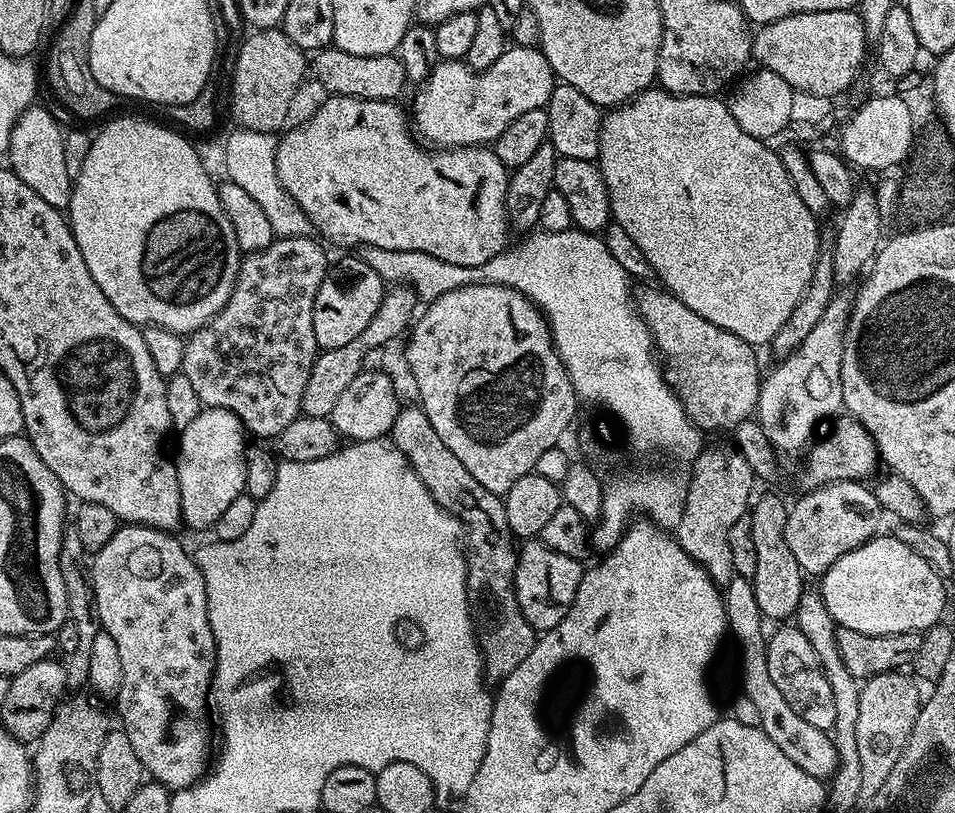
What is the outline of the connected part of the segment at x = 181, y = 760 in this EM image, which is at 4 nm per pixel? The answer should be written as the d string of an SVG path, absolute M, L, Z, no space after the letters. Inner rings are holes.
M124 524L117 527L116 533L106 546L102 546L94 553L90 560L90 579L92 592L96 595L96 609L100 619L100 627L110 638L114 638L118 645L118 654L122 658L122 682L119 692L115 693L116 708L120 711L119 727L130 738L134 746L134 754L142 762L145 773L155 783L163 784L169 790L189 788L205 775L210 768L210 756L208 760L208 743L214 740L214 732L208 729L210 724L210 693L212 691L212 676L216 673L216 643L214 642L214 630L210 630L210 618L206 606L206 586L202 582L202 574L198 570L195 559L187 552L172 532L164 532L160 528L151 528L145 524Z

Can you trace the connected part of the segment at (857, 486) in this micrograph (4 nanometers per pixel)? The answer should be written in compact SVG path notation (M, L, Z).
M838 480L833 484L824 484L821 488L805 491L803 494L805 496L788 509L785 540L790 546L791 553L797 558L798 566L809 577L810 575L816 576L815 578L823 577L824 572L830 570L830 566L834 566L838 558L842 558L842 554L862 546L881 531L882 509L875 491L867 483L858 480Z

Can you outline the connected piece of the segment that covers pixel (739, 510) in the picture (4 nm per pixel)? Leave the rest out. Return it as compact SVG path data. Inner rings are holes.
M730 442L705 445L691 461L690 468L687 498L674 535L682 550L706 570L716 586L725 588L735 576L728 542L730 529L751 507L756 475L746 458Z

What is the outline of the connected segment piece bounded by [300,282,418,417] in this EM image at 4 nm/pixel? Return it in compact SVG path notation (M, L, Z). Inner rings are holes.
M401 282L397 288L389 287L378 306L378 314L374 314L374 318L370 318L366 330L362 330L362 334L358 334L358 338L346 342L346 346L323 349L317 355L314 366L310 370L310 379L306 381L306 391L302 393L300 403L301 413L306 416L331 417L334 405L337 404L338 397L346 391L346 386L350 386L350 382L354 382L354 378L359 372L365 371L366 354L370 354L370 350L378 350L391 345L391 340L398 339L400 335L401 339L409 331L418 312L416 304L418 305L418 297L415 288L404 282Z

